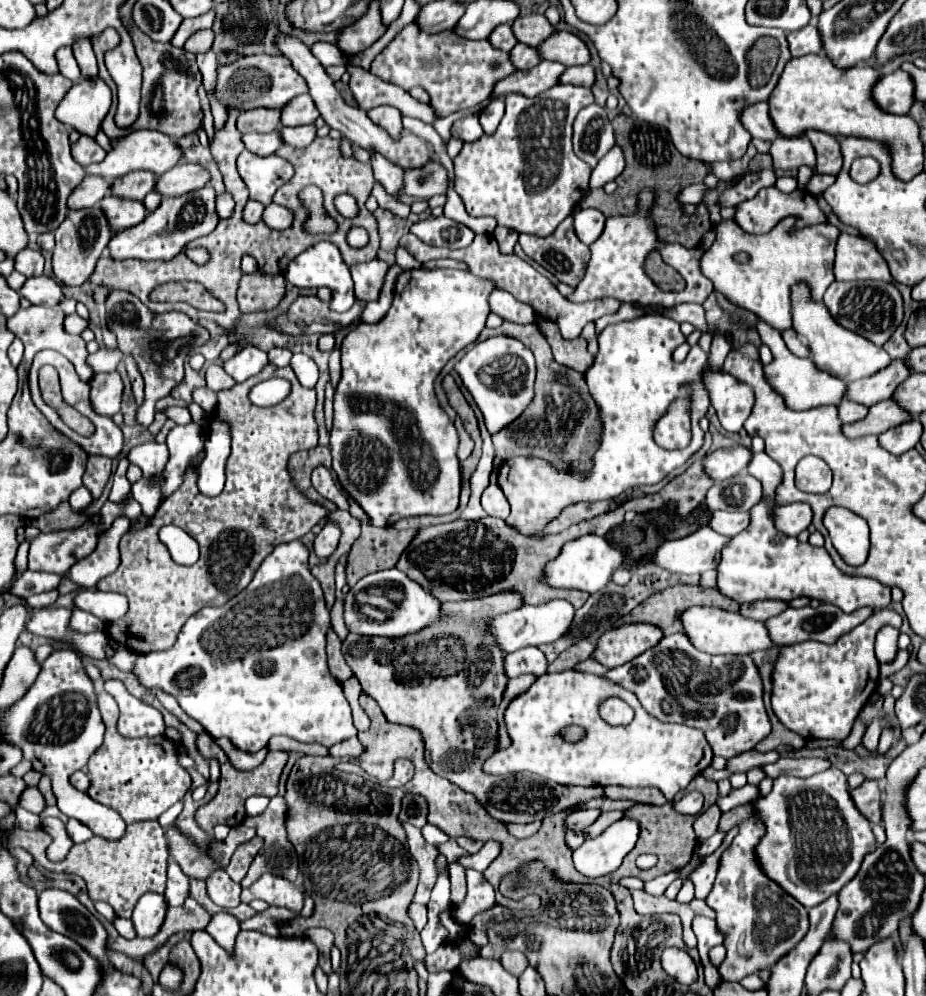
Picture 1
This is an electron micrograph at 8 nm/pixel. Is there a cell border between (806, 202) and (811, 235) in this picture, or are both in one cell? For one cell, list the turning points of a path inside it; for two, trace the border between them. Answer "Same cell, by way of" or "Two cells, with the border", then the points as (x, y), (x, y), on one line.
Two cells, with the border (806, 226), (829, 223)

